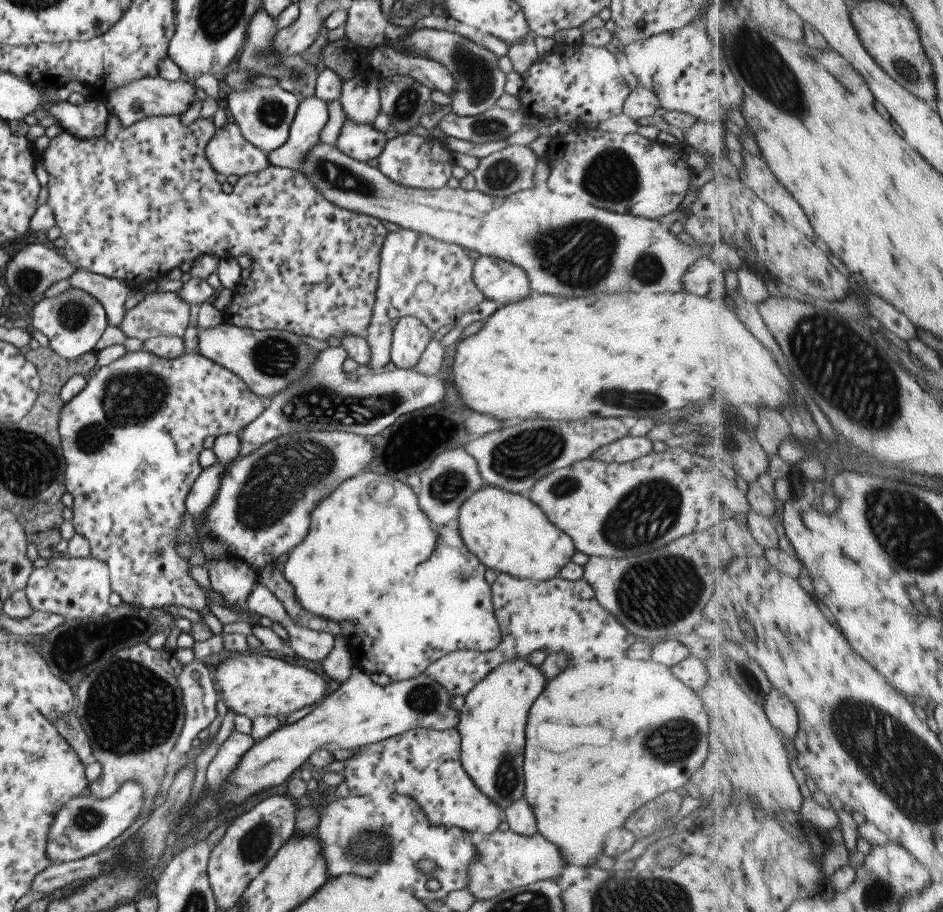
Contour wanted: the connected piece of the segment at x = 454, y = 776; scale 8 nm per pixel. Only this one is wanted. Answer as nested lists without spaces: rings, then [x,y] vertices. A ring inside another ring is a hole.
[[[430,728],[414,729],[398,736],[382,740],[377,744],[358,748],[356,754],[344,761],[342,776],[344,780],[339,786],[331,790],[333,796],[352,798],[352,796],[372,796],[384,800],[388,796],[408,796],[416,800],[428,820],[430,826],[460,828],[474,838],[491,834],[498,829],[503,818],[503,812],[492,800],[486,798],[461,764],[461,739],[457,728],[449,730],[433,730]]]

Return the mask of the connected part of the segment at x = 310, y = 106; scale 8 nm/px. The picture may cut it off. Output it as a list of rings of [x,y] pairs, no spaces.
[[[313,95],[300,102],[288,141],[267,154],[270,165],[299,171],[308,152],[320,144],[320,133],[329,120],[328,102]]]

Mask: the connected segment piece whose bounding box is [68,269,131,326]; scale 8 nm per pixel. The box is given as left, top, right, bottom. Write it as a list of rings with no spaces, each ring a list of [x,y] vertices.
[[[83,269],[74,270],[68,282],[73,288],[94,296],[102,304],[109,325],[120,326],[120,322],[124,322],[128,312],[124,305],[131,295],[130,286],[126,282]]]

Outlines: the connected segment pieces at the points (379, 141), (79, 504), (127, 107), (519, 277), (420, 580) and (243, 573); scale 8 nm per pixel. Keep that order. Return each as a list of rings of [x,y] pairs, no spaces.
[[[344,120],[335,146],[349,158],[367,163],[378,159],[386,144],[386,134],[376,130],[373,124],[356,124],[352,120]]]
[[[147,351],[126,352],[109,366],[101,367],[87,380],[86,388],[65,404],[60,414],[58,433],[62,444],[62,455],[65,459],[65,488],[74,497],[72,505],[73,518],[71,524],[76,534],[84,536],[90,544],[90,558],[100,560],[110,572],[111,592],[122,598],[122,603],[144,609],[160,609],[164,607],[186,607],[200,612],[205,624],[214,635],[223,633],[221,623],[208,608],[206,595],[198,582],[190,574],[191,563],[187,555],[187,546],[176,540],[177,530],[181,527],[183,515],[186,513],[186,496],[190,494],[194,482],[202,469],[199,464],[200,453],[204,450],[204,440],[208,436],[218,438],[223,435],[239,435],[265,410],[262,400],[254,392],[250,392],[246,384],[226,368],[198,354],[184,354],[176,360],[161,358]]]
[[[144,77],[124,86],[113,88],[109,92],[104,104],[110,114],[116,115],[125,125],[134,124],[136,121],[146,117],[157,117],[160,115],[183,116],[190,104],[198,100],[194,83],[181,77],[176,82],[156,77]]]
[[[480,256],[474,264],[474,283],[486,299],[492,300],[498,306],[506,306],[512,302],[522,302],[530,298],[532,291],[526,272],[512,262],[498,260],[492,256]]]
[[[442,526],[438,530],[438,546],[432,556],[422,562],[414,576],[402,584],[402,590],[392,590],[382,596],[374,608],[355,624],[354,636],[348,639],[353,667],[369,674],[382,673],[392,681],[408,680],[423,674],[430,664],[452,652],[493,650],[501,642],[501,633],[495,618],[492,590],[485,580],[484,564],[466,548],[457,528]]]
[[[214,558],[207,569],[212,591],[220,594],[226,604],[245,607],[248,592],[258,581],[255,571],[240,558]]]

